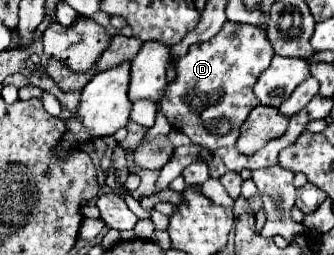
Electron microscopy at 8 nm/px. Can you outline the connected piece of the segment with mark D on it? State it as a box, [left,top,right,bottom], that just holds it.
[157,21,273,151]

